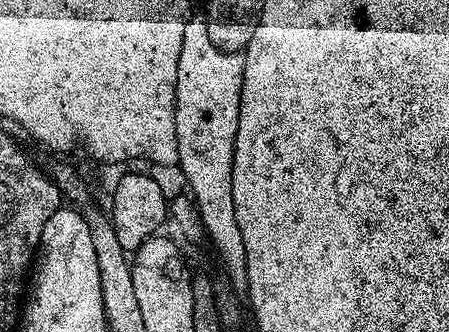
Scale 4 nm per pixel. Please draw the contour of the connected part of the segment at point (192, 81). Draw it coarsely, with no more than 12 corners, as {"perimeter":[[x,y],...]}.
{"perimeter":[[183,28],[177,165],[234,292],[249,293],[231,172],[244,53]]}

